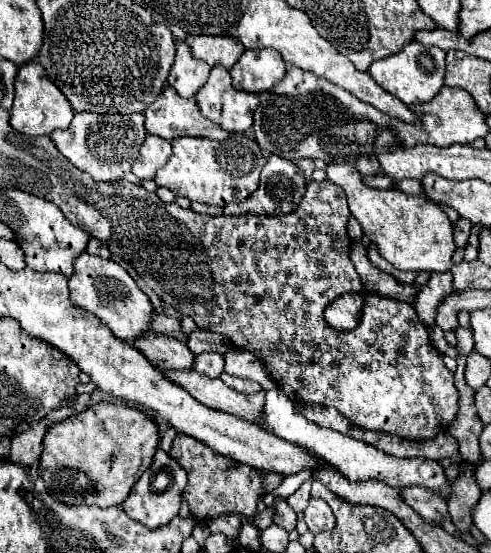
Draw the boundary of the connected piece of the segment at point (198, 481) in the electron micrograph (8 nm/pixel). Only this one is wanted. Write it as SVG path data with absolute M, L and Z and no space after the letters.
M177 434L173 440L173 446L169 450L169 456L181 464L181 468L187 470L189 482L183 490L183 500L189 504L189 510L197 520L213 520L221 514L241 514L241 516L255 516L257 514L257 500L263 492L275 490L283 476L281 474L263 474L247 464L239 464L227 456L221 456L213 452L207 444L201 444L199 440Z

